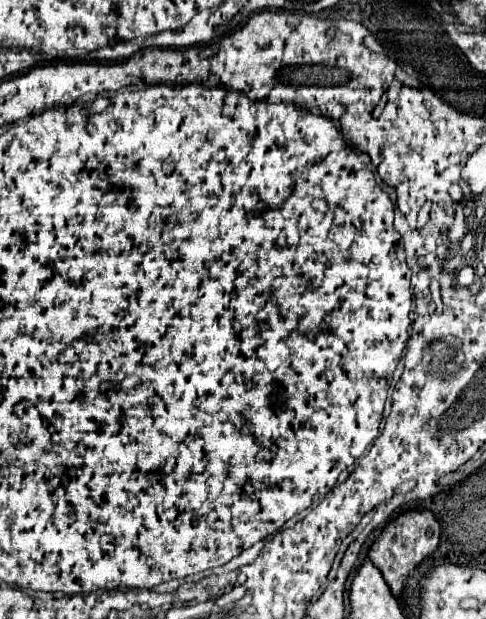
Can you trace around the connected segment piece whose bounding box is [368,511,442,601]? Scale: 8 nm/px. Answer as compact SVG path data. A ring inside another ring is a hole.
M408 511L408 513L400 515L398 519L390 521L388 527L378 535L376 543L370 547L368 557L380 569L380 573L384 575L384 579L386 579L390 591L396 595L396 599L402 601L402 593L406 589L408 575L436 551L436 547L440 543L440 531L442 531L440 523L434 519L434 515L430 511Z

